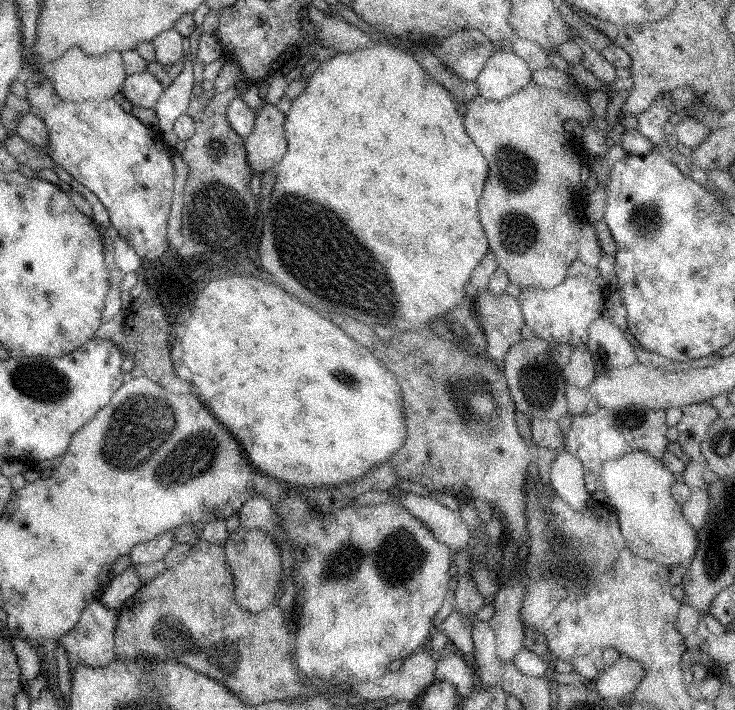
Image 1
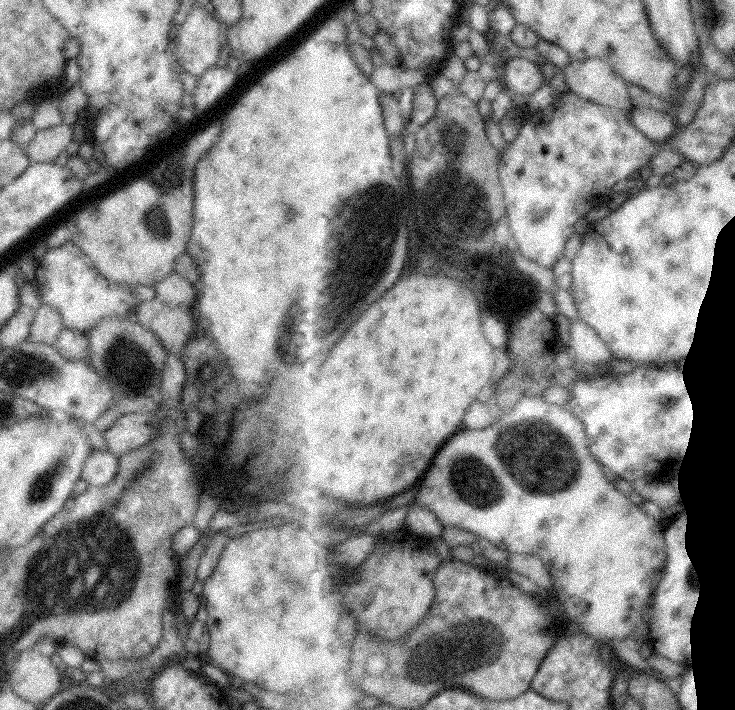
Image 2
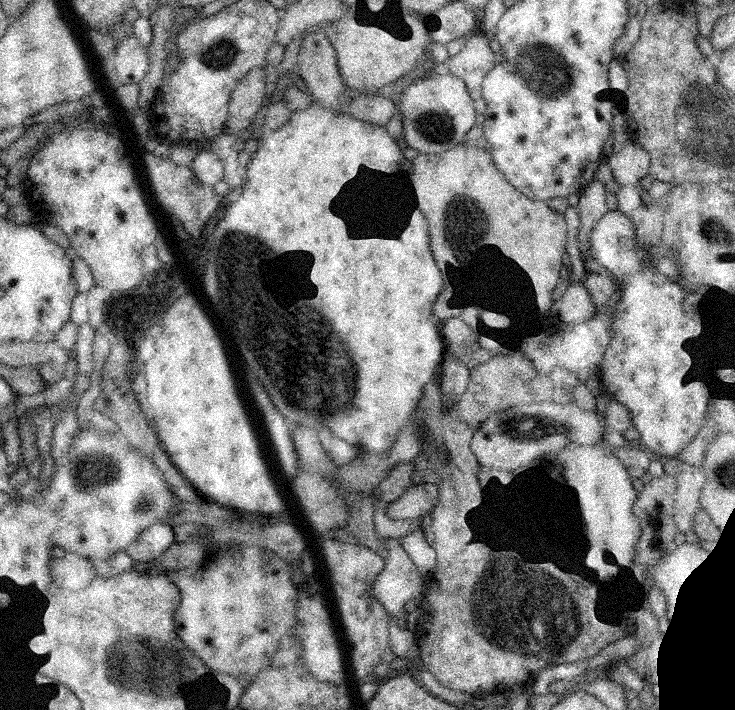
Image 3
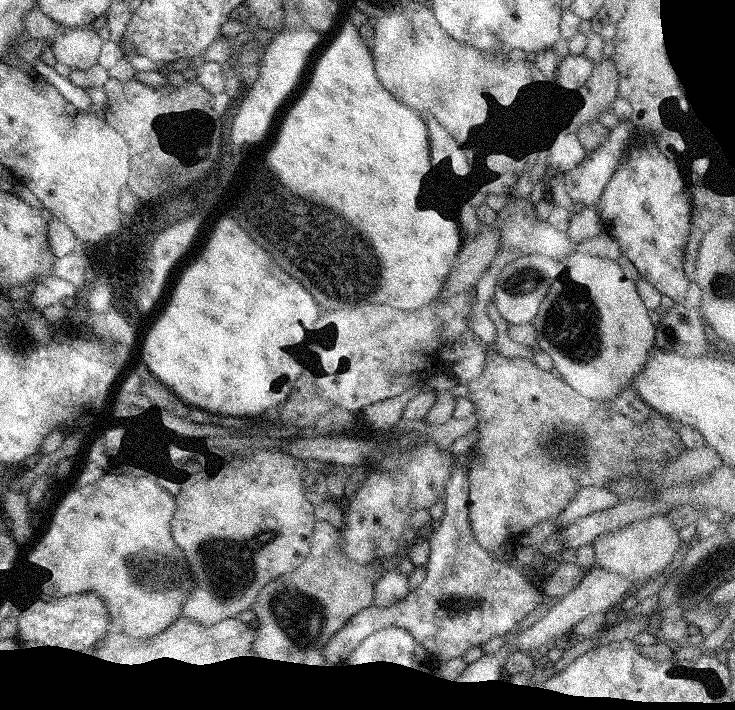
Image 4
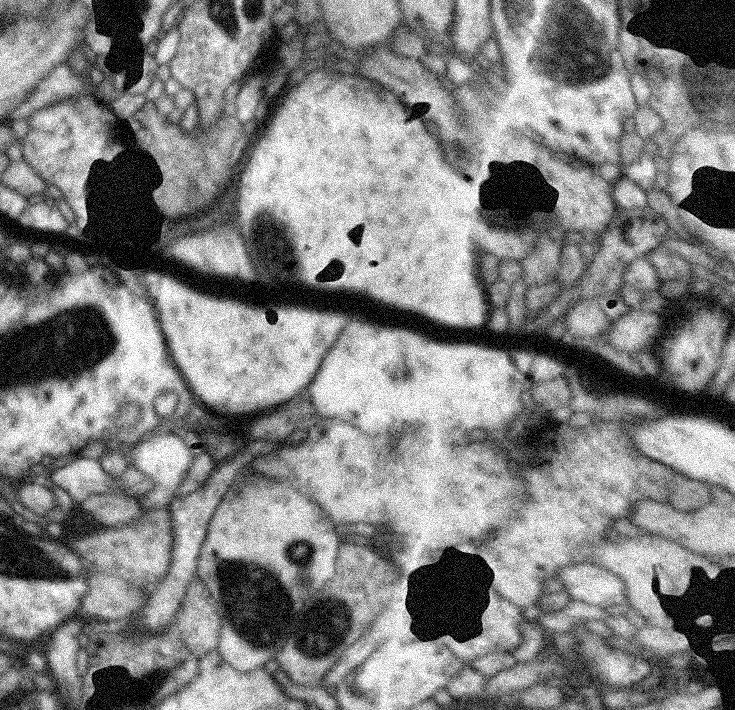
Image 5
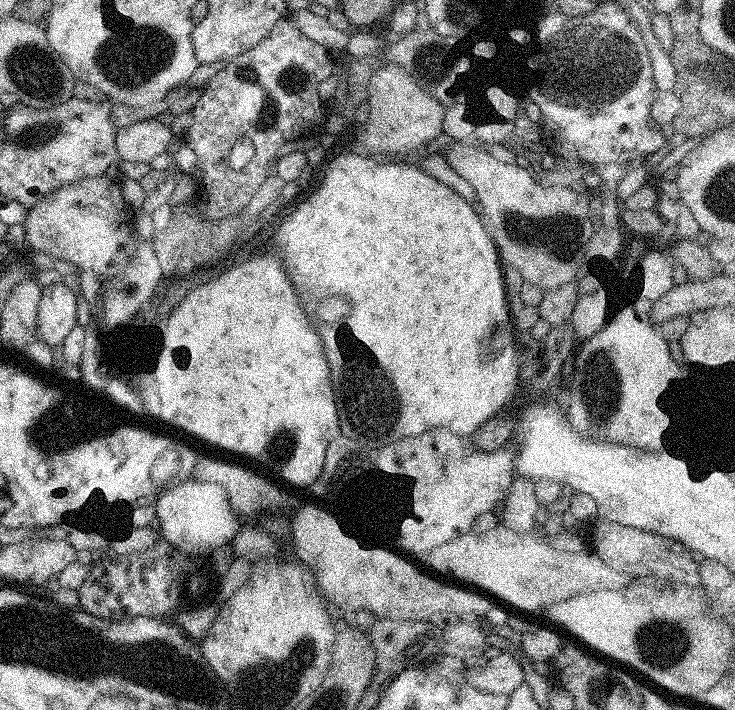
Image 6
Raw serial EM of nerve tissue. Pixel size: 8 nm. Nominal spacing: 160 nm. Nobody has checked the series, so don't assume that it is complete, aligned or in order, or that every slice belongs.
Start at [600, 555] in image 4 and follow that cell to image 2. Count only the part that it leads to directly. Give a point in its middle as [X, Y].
[35, 678]

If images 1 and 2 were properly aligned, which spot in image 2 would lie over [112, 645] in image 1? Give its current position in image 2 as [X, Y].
[543, 659]

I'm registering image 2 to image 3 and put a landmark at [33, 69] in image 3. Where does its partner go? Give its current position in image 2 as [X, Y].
[632, 49]

